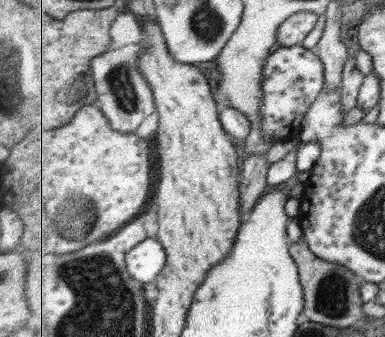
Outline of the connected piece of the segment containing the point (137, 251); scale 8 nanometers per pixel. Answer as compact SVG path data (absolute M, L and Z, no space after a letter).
M149 238L127 253L126 265L130 275L140 283L155 283L167 264L165 246Z

